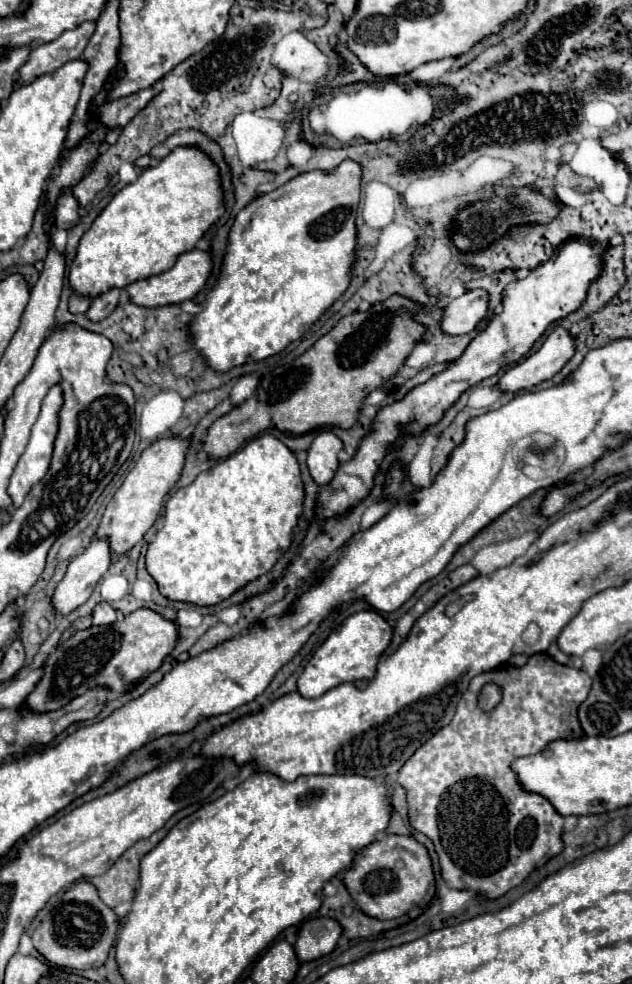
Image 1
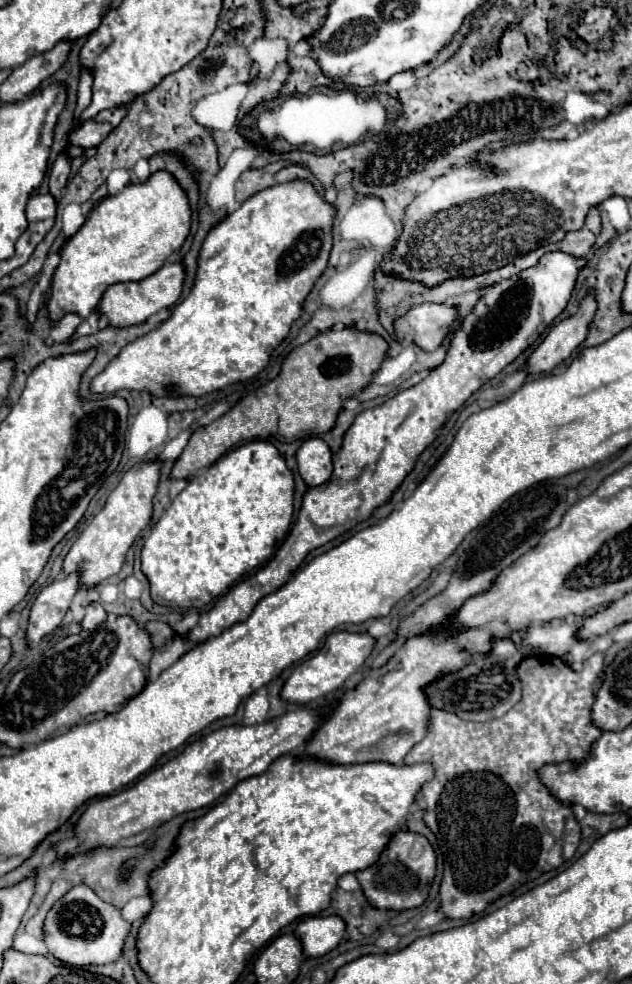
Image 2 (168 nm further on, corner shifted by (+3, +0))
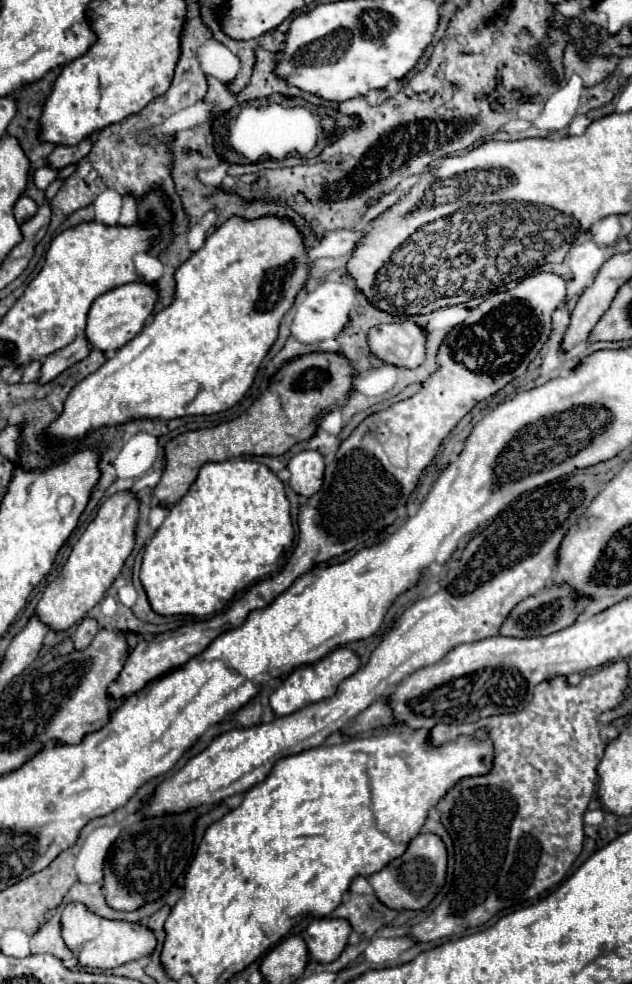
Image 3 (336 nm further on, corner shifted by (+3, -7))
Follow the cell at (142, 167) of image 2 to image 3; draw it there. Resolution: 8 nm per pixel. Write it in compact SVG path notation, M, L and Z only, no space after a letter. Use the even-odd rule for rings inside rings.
M125 193L123 197L123 209L121 209L121 217L119 217L119 225L133 225L137 223L139 213L137 213L137 201L133 193Z

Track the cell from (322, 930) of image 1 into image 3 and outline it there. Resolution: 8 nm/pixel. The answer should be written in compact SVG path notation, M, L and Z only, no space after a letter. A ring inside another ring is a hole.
M315 919L303 931L303 941L311 953L311 957L319 963L335 961L347 945L351 933L351 925L345 919Z

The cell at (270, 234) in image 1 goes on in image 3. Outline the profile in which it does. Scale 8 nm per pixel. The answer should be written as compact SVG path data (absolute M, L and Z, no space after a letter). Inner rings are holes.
M267 215L267 217L257 217L257 219L231 217L229 221L225 221L223 225L219 225L209 235L209 239L205 241L203 249L195 251L181 265L181 269L177 269L177 273L175 273L177 297L175 297L173 305L169 305L163 311L159 311L153 317L153 323L147 323L145 329L133 341L129 341L125 347L121 347L113 359L107 359L101 369L97 369L95 373L91 373L85 381L81 381L81 385L77 385L77 389L73 389L73 393L69 393L69 397L65 401L63 413L61 413L61 417L55 423L51 423L49 433L57 435L57 437L63 437L63 439L75 439L75 437L83 437L93 427L115 425L115 423L129 421L129 419L141 419L141 417L175 419L175 417L185 417L185 415L211 415L211 413L219 413L219 411L225 411L225 409L233 407L249 391L249 387L253 385L253 379L257 375L259 365L263 363L263 359L267 357L271 345L277 339L279 323L281 323L283 315L289 311L289 307L293 305L295 295L307 285L309 273L311 273L311 261L309 261L309 251L305 247L305 237L301 235L301 231L297 229L297 225L291 219L277 217L277 215Z

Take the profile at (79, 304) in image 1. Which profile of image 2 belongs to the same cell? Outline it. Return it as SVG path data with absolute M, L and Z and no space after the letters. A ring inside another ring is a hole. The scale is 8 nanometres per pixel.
M67 314L67 316L63 316L63 318L57 322L57 326L53 326L53 330L49 332L49 336L45 338L45 344L47 344L47 346L53 346L53 344L57 344L57 342L69 340L69 338L73 336L75 328L79 326L79 322L81 322L81 318L79 318L77 314Z

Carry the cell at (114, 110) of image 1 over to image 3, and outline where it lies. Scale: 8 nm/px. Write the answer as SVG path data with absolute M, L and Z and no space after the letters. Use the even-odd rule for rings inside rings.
M91 137L83 139L79 145L57 145L55 151L49 155L49 167L63 169L69 163L79 163L81 159L87 157L93 141Z

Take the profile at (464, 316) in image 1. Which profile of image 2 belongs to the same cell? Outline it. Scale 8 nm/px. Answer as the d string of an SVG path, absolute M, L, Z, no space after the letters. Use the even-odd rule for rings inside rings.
M419 304L407 314L393 320L397 340L405 340L411 334L411 342L421 350L435 350L449 334L455 320L455 308L443 304Z

